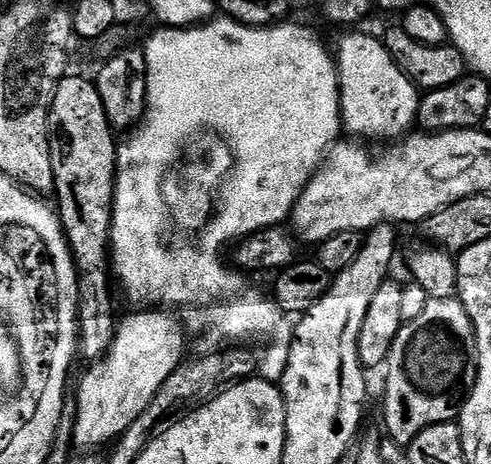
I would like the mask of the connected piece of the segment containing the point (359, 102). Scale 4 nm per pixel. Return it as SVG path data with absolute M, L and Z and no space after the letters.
M346 31L342 38L338 41L338 58L336 64L338 66L338 98L340 99L340 107L342 108L342 128L348 134L351 133L351 138L362 139L358 137L367 137L370 141L382 141L381 143L393 143L409 134L412 129L412 122L418 115L418 102L420 100L420 93L417 88L411 86L410 80L405 77L400 71L400 67L395 65L394 60L388 56L385 44L381 40L370 41L370 37L366 33L358 33L362 31Z

